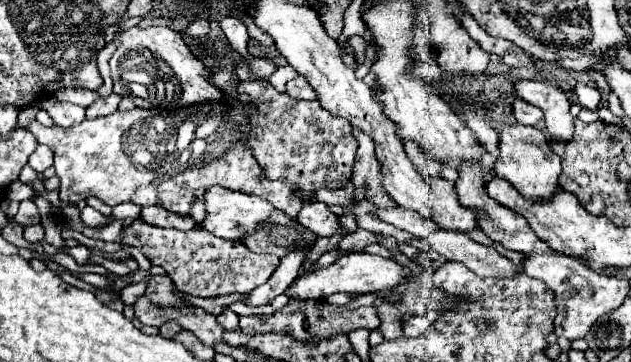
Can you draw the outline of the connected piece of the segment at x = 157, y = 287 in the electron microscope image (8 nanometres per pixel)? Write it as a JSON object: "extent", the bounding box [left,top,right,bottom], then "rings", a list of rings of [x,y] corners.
{"extent":[145,275,187,307],"rings":[[[155,275],[145,291],[145,295],[151,299],[151,303],[155,305],[163,305],[163,307],[171,307],[171,305],[187,305],[185,301],[181,301],[179,297],[175,297],[175,285],[169,277],[161,277]]]}

